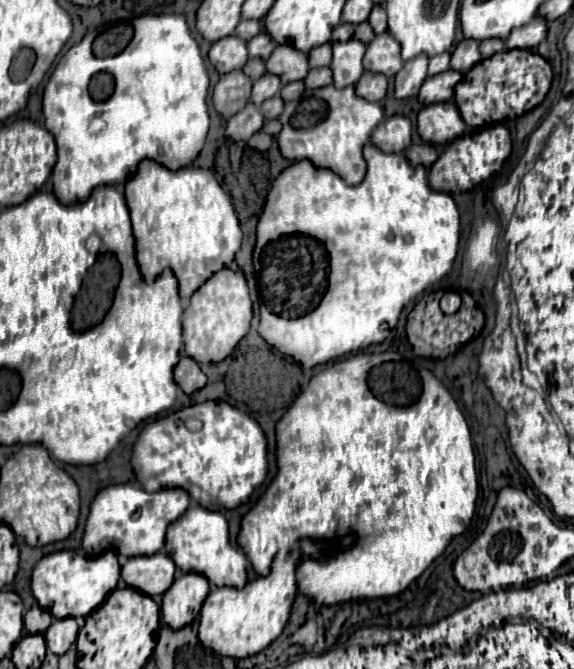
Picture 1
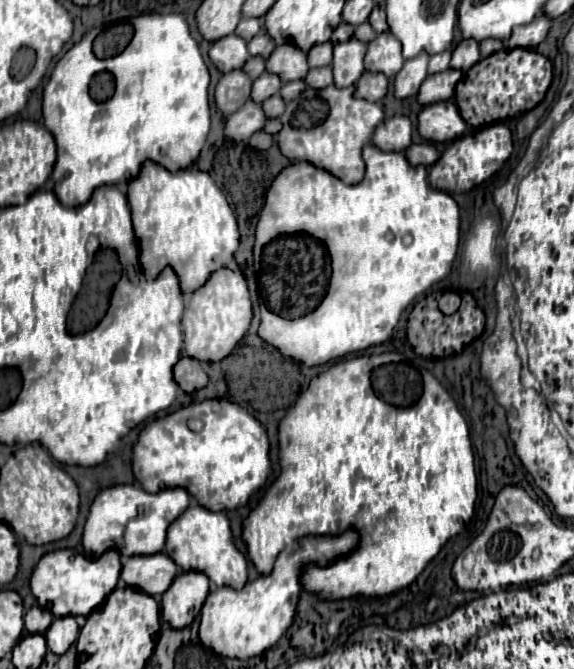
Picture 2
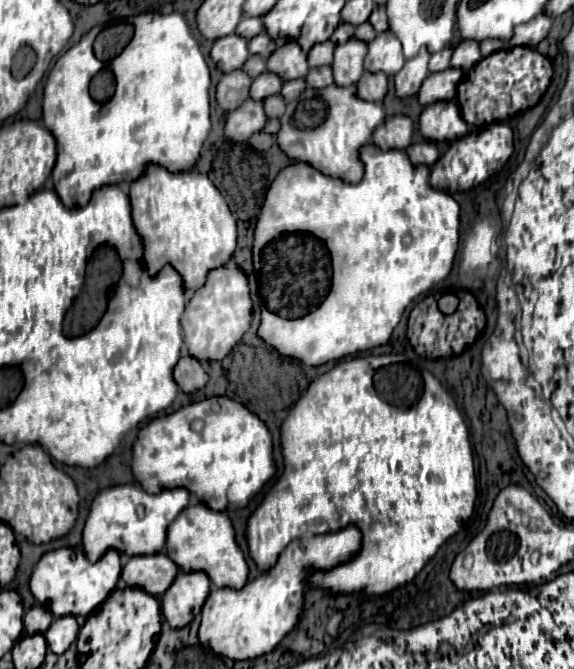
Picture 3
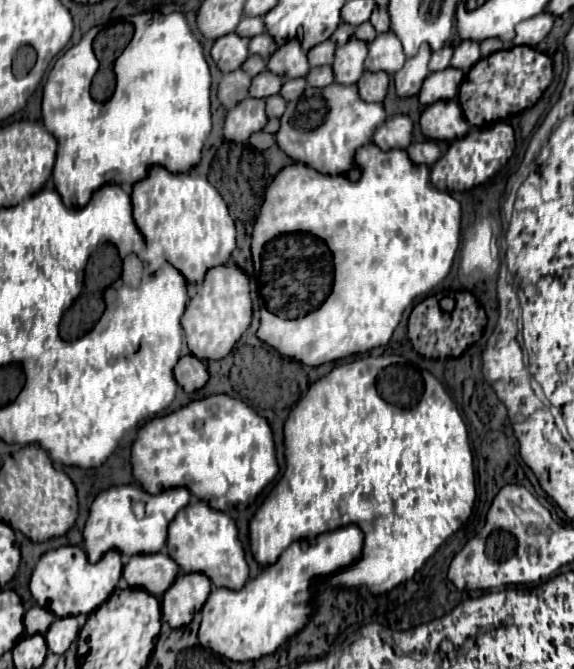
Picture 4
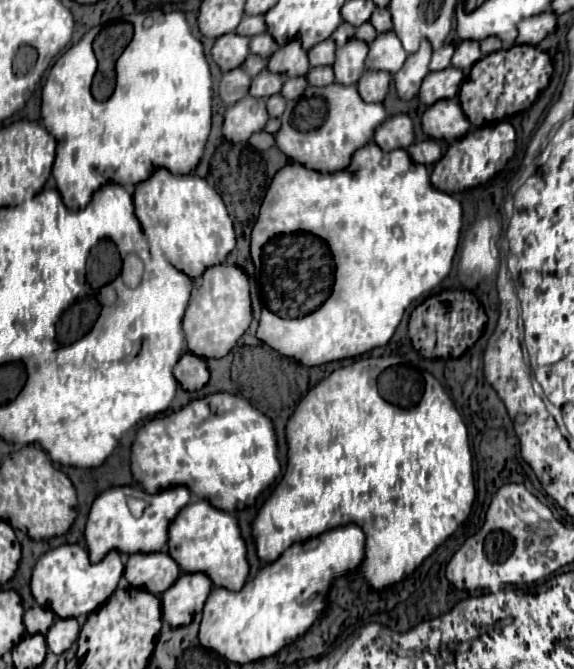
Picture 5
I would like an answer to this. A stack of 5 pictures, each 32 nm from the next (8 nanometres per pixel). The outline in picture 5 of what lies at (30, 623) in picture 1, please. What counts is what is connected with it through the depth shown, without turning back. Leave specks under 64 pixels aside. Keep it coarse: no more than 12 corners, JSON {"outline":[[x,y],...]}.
{"outline":[[34,606],[24,614],[28,634],[46,634],[54,612]]}

